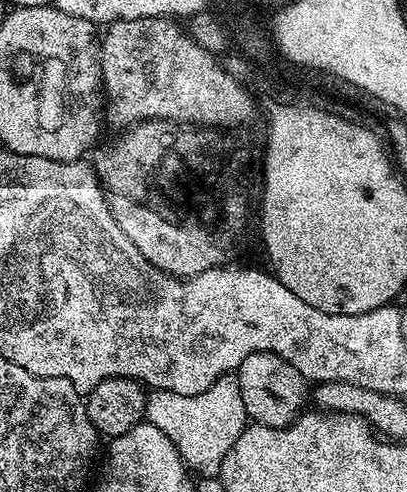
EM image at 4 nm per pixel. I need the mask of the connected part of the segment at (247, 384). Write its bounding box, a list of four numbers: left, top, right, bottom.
[236,353,308,427]

